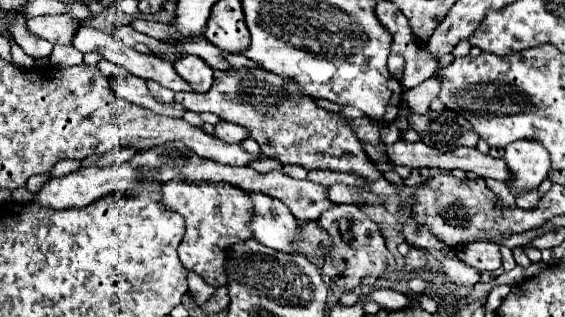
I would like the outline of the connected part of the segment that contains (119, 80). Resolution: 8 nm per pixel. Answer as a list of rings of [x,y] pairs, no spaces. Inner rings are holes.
[[[101,60],[97,64],[97,68],[101,70],[101,74],[109,80],[109,88],[125,98],[127,102],[133,102],[137,106],[143,106],[143,108],[149,108],[153,110],[155,114],[163,114],[163,116],[171,116],[171,118],[181,118],[183,116],[183,106],[167,106],[163,102],[159,102],[157,98],[153,98],[145,86],[145,80],[139,78],[139,76],[133,76],[131,72],[123,70],[119,64],[113,64],[113,62],[107,62],[107,60]]]

